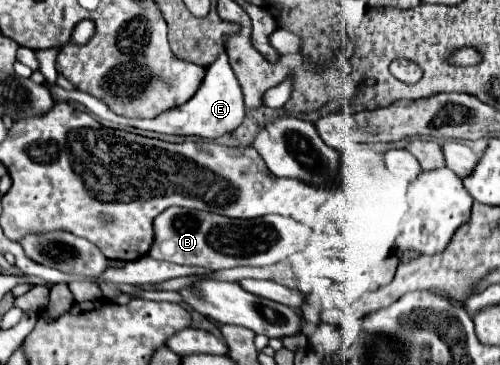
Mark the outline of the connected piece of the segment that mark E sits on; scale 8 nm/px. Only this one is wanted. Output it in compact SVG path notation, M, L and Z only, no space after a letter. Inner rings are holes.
M221 54L209 68L207 68L207 74L199 86L199 90L195 92L195 96L181 104L181 106L175 106L173 110L169 112L163 112L159 114L157 118L123 118L123 116L117 116L115 112L109 110L107 104L103 104L101 100L85 94L85 92L79 92L79 90L63 90L59 86L53 88L53 98L57 100L75 100L75 102L81 102L83 106L87 106L89 112L97 114L99 118L105 118L105 120L111 120L111 122L117 122L117 124L125 124L125 126L133 126L133 128L141 128L141 130L153 130L153 132L163 132L163 134L179 134L179 136L203 136L203 138L219 138L221 134L225 132L233 132L241 122L243 122L243 116L245 116L245 110L243 110L243 94L241 94L241 86L227 62L227 54Z

